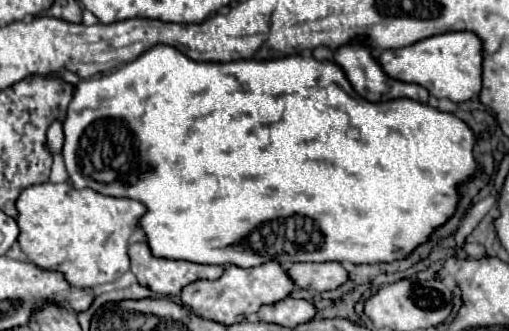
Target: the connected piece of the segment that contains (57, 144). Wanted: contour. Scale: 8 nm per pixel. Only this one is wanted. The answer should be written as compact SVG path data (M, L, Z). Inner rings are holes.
M55 121L47 131L47 149L51 155L61 155L63 151L63 127L61 121Z

